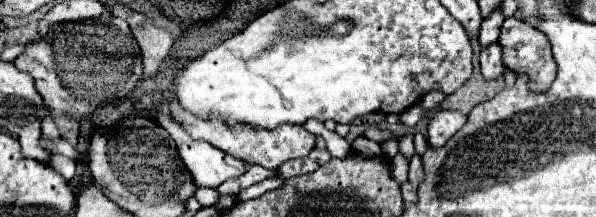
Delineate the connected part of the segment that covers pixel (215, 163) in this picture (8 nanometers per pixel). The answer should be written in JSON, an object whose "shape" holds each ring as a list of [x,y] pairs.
{"shape":[[[159,114],[155,118],[177,142],[179,156],[187,170],[193,174],[193,180],[197,186],[207,188],[219,188],[225,180],[233,180],[237,176],[245,174],[247,164],[217,150],[215,146],[193,140],[179,124],[175,124],[167,114]]]}

